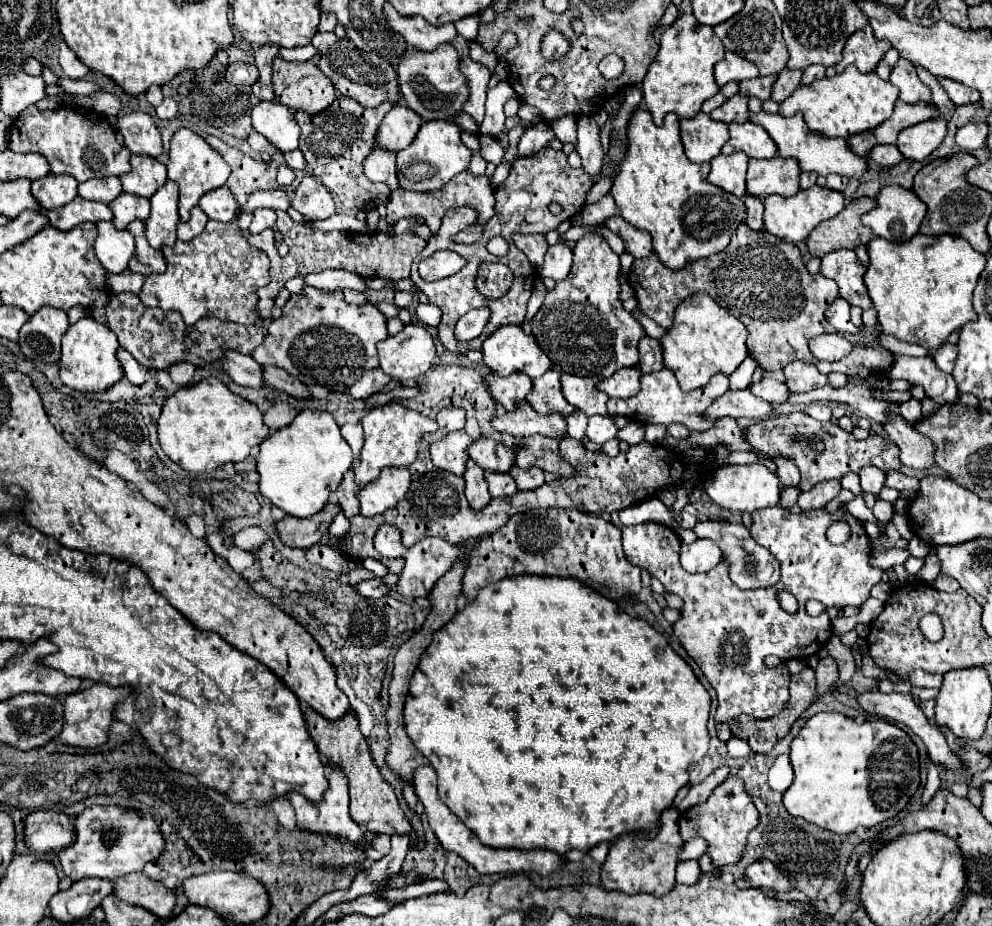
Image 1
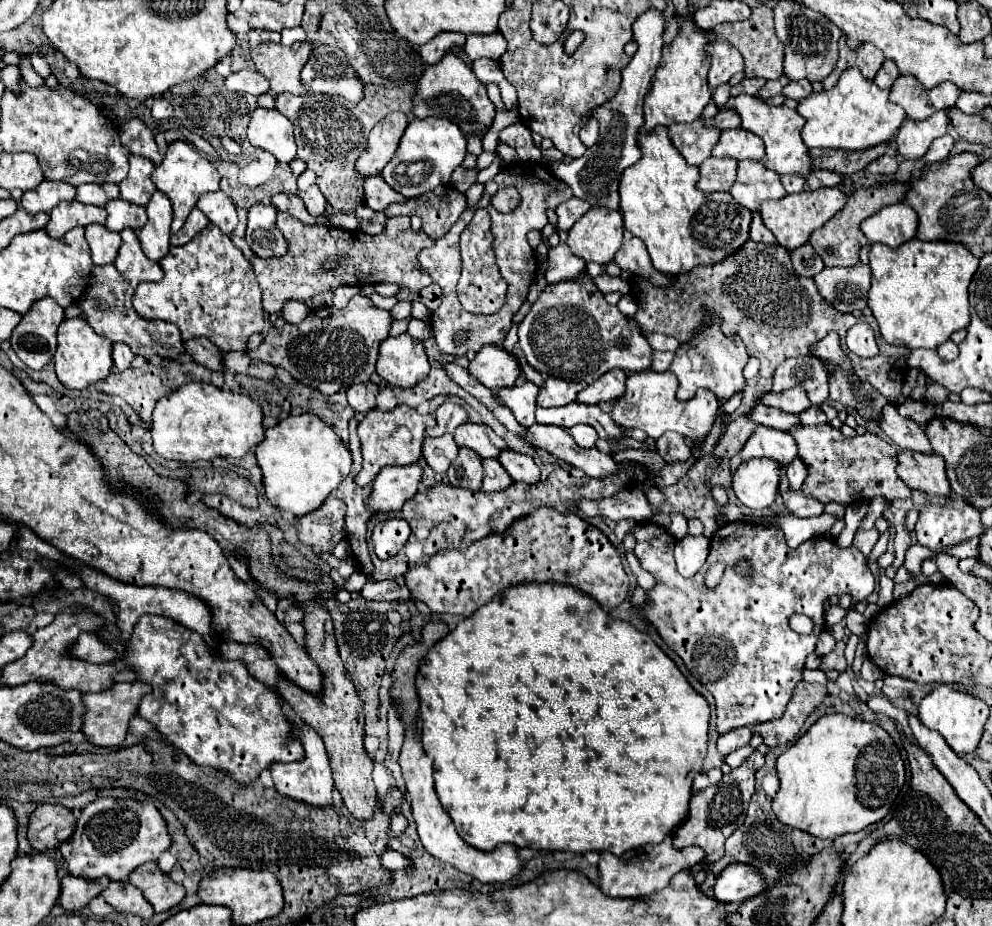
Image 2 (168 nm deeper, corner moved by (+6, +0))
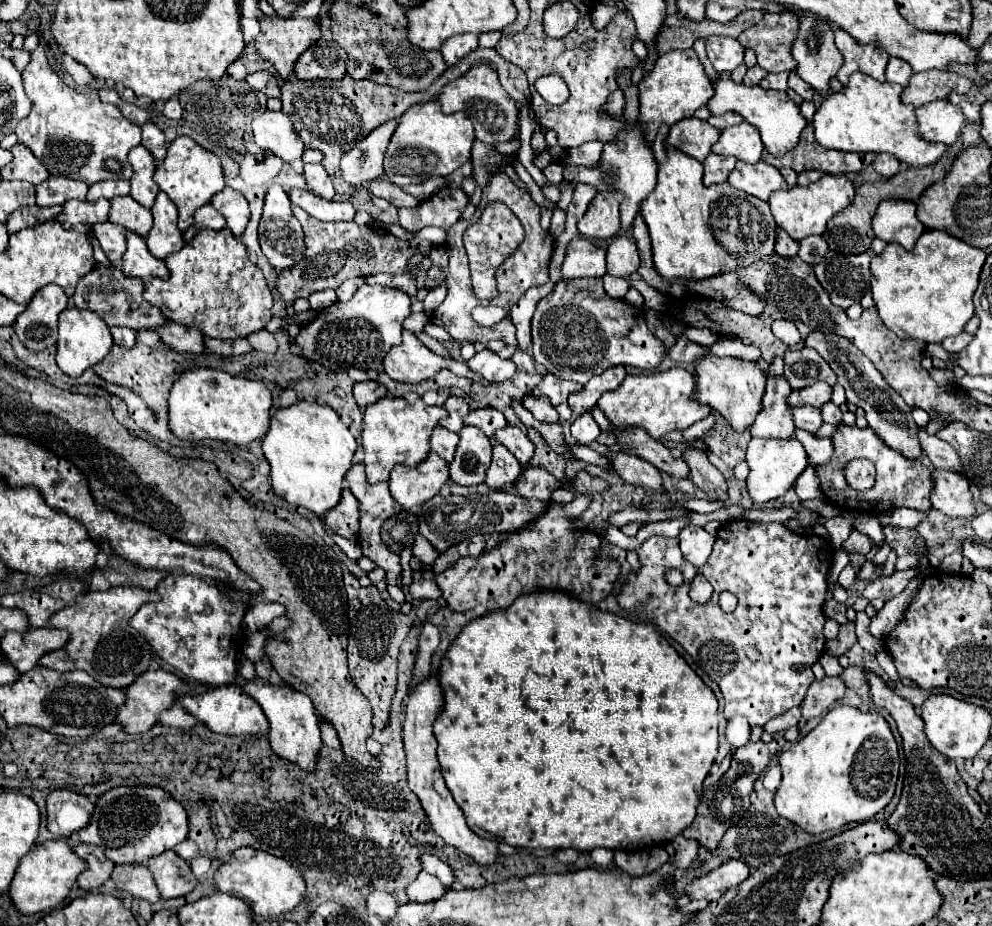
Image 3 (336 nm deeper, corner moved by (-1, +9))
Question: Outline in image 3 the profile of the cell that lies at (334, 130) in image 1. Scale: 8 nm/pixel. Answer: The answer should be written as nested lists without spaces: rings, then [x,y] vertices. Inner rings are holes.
[[[444,74],[428,88],[420,92],[402,92],[392,86],[382,86],[370,80],[354,80],[346,76],[340,82],[330,80],[294,80],[282,84],[282,110],[292,118],[294,128],[298,136],[302,138],[306,148],[316,148],[324,154],[322,166],[328,172],[328,176],[334,182],[334,190],[338,194],[354,196],[358,192],[358,186],[348,186],[348,182],[342,180],[340,174],[340,158],[356,144],[360,138],[366,138],[374,128],[380,124],[400,118],[410,106],[424,104],[434,100],[434,96],[440,92],[440,88],[446,84]]]

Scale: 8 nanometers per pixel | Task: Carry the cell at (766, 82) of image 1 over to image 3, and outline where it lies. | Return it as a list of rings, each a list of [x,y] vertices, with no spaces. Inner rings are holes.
[[[756,64],[756,66],[748,68],[748,72],[746,72],[746,76],[744,76],[744,84],[760,84],[760,80],[766,78],[766,76],[768,76],[768,74]]]

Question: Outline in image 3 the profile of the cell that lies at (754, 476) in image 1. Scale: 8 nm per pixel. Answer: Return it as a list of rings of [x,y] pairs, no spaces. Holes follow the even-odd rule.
[[[752,438],[746,448],[746,462],[750,466],[746,486],[748,486],[748,494],[750,494],[752,502],[756,502],[756,504],[764,504],[764,502],[784,496],[788,492],[788,488],[792,488],[792,484],[796,482],[800,472],[808,466],[806,452],[796,438],[790,438],[790,440]]]

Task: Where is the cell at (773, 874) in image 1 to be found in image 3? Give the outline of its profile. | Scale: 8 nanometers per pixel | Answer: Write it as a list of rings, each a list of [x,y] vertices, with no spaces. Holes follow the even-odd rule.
[[[728,860],[720,868],[696,878],[690,886],[686,886],[686,894],[692,900],[704,898],[704,900],[712,902],[712,900],[718,900],[730,888],[742,884],[748,876],[750,876],[750,868],[746,862]]]

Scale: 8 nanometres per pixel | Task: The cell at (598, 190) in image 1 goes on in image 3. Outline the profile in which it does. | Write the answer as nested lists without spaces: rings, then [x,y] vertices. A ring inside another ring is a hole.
[[[576,184],[574,186],[574,196],[572,196],[572,202],[566,210],[566,228],[556,238],[556,244],[554,244],[554,254],[552,254],[552,264],[550,264],[550,280],[554,284],[562,278],[560,276],[560,264],[562,264],[562,258],[564,258],[564,248],[572,238],[578,236],[576,224],[582,218],[582,214],[588,210],[588,204],[594,196],[596,196],[596,190],[592,186],[588,186],[588,184]]]

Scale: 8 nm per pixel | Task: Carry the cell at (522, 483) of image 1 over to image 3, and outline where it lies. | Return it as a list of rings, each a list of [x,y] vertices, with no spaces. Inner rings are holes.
[[[506,426],[504,430],[498,430],[496,432],[496,442],[504,444],[520,460],[522,466],[526,466],[534,456],[534,444],[526,438],[526,434],[520,428]]]

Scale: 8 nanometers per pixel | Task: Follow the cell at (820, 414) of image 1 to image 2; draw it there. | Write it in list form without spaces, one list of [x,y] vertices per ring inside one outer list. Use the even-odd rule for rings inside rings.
[[[817,405],[809,407],[809,411],[803,411],[803,413],[799,415],[799,419],[801,419],[803,425],[821,425],[821,423],[829,423],[827,417],[825,417],[825,413],[823,413]]]

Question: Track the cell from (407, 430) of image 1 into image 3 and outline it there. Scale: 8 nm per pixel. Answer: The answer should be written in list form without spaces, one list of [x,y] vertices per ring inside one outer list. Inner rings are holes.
[[[386,396],[376,404],[366,406],[362,444],[366,448],[364,466],[366,466],[368,482],[370,484],[386,482],[394,464],[406,464],[406,466],[420,464],[430,452],[428,440],[442,416],[446,416],[446,410],[442,406],[428,406],[422,400],[408,404],[404,398]]]

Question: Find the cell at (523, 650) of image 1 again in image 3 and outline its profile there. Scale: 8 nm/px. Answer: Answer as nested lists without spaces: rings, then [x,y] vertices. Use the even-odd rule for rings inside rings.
[[[548,590],[548,594],[520,594],[512,606],[480,616],[462,628],[442,656],[438,678],[444,690],[444,706],[434,722],[438,762],[446,776],[446,786],[474,834],[504,840],[518,848],[578,848],[580,852],[590,852],[602,846],[634,850],[642,844],[670,842],[692,824],[702,798],[702,782],[717,755],[718,700],[652,624],[630,622],[628,618],[602,612],[594,606],[584,606],[584,602],[576,602],[576,598],[560,594],[560,590]]]

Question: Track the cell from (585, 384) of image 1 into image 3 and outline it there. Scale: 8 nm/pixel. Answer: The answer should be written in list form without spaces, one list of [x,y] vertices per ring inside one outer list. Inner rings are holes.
[[[546,374],[540,384],[532,390],[534,396],[548,396],[552,406],[558,406],[562,402],[568,400],[570,394],[574,394],[576,390],[582,390],[582,386],[578,382],[568,382],[562,378],[556,378],[554,374]]]

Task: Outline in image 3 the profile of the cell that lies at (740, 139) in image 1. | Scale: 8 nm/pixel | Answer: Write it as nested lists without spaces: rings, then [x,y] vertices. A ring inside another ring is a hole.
[[[748,122],[722,130],[720,140],[712,146],[714,154],[734,156],[734,158],[750,162],[750,164],[756,164],[760,160],[762,150],[764,150],[764,146],[762,146],[760,132]]]

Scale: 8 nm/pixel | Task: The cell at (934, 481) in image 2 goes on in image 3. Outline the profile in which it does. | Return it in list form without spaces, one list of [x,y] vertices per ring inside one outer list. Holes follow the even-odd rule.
[[[934,470],[934,488],[930,494],[932,506],[952,518],[968,518],[974,514],[970,482],[956,470]]]

